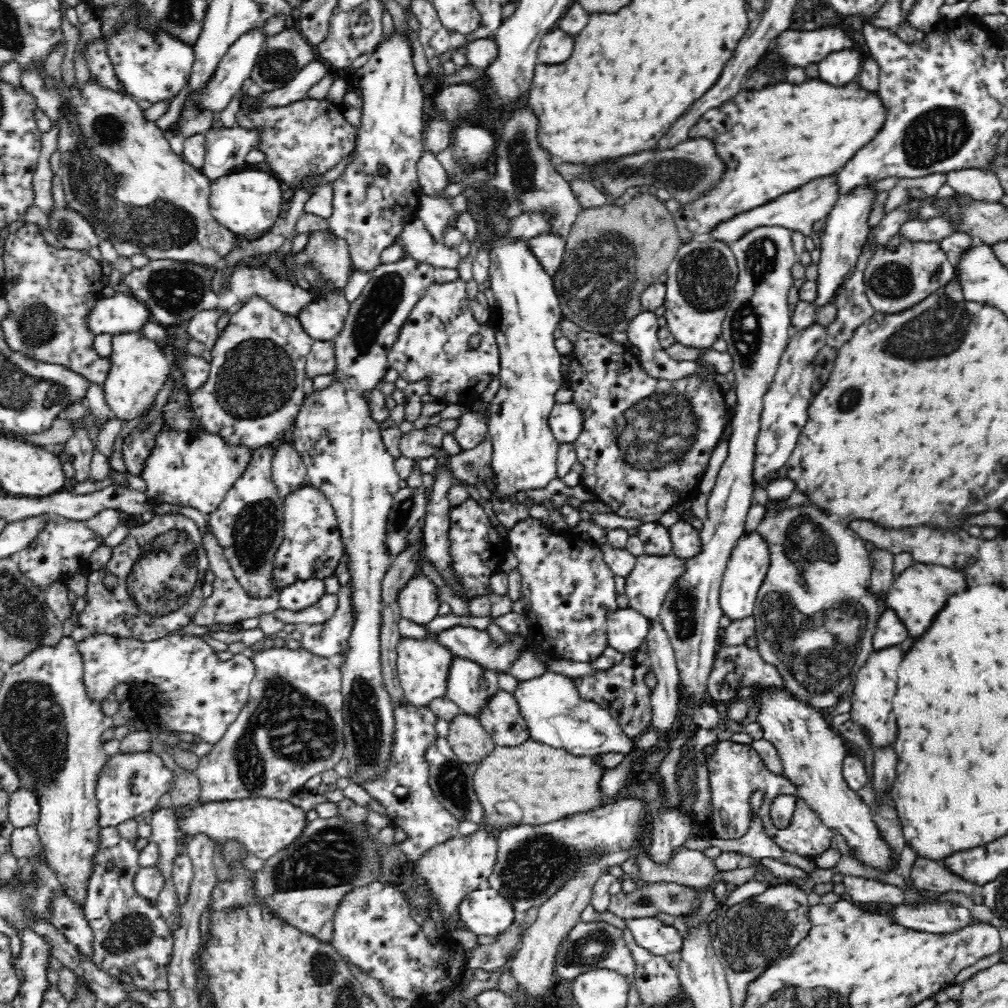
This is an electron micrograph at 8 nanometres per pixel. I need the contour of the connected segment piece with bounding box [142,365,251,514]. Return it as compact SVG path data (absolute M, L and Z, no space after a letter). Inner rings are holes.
M171 366L171 376L177 384L177 389L168 400L165 406L168 413L170 430L164 432L158 440L158 448L154 450L154 456L148 462L145 476L148 491L146 496L154 502L169 502L190 506L200 510L202 514L210 514L217 509L217 506L224 500L225 494L232 488L232 485L245 472L248 461L251 459L250 449L227 448L220 438L211 434L202 434L196 438L189 438L185 434L185 428L189 425L189 416L183 408L186 388L179 382L179 372L175 366ZM178 425L178 428L173 428Z

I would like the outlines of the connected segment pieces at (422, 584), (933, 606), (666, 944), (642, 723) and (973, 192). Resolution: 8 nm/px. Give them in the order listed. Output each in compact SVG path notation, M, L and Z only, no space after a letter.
M423 574L413 576L398 595L400 614L418 624L429 623L437 615L440 604L436 587Z
M915 562L895 578L894 586L890 594L882 600L882 604L896 606L896 610L900 610L900 618L904 618L904 624L910 628L912 636L922 636L924 632L930 630L938 614L948 606L950 598L954 598L964 590L968 590L968 579L962 570Z
M656 918L626 920L626 924L635 943L652 954L652 957L665 957L683 948L683 940L678 931Z
M640 651L628 654L618 666L596 675L584 675L577 678L579 690L589 700L600 704L611 711L612 717L620 724L620 728L631 739L637 739L652 723L654 711L651 705L651 693L645 678L650 674L650 660L647 651Z
M967 168L948 172L948 186L960 194L986 202L999 202L1004 195L994 169Z

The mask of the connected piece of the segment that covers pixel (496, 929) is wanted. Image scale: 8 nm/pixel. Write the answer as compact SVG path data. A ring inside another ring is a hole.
M489 885L467 894L457 910L461 926L476 936L496 936L515 915L512 903Z

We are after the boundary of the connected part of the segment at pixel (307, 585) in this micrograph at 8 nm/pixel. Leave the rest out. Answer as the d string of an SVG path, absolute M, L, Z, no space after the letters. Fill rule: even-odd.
M310 577L306 580L297 580L290 586L282 588L276 597L280 608L298 612L318 602L324 593L323 579Z

